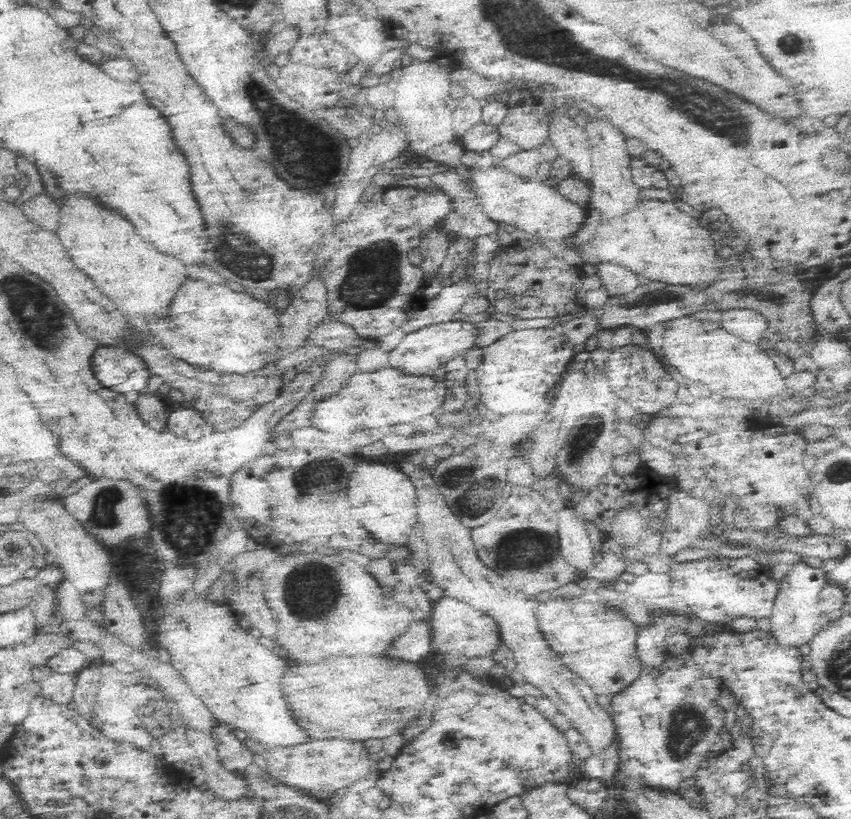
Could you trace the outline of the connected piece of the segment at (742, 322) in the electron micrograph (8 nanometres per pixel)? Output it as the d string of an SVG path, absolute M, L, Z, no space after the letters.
M736 309L719 313L722 326L735 335L749 340L767 342L767 320L763 313L750 309Z

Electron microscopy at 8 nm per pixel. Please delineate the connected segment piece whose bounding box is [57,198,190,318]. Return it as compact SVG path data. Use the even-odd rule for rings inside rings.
M66 198L60 208L60 218L62 218L62 224L60 224L57 234L60 234L66 257L70 258L70 262L76 270L86 274L86 278L94 280L94 286L104 296L108 296L116 304L118 310L122 310L124 314L144 314L144 316L158 316L158 318L168 314L168 306L174 302L182 284L190 278L188 266L180 266L176 258L154 252L154 246L148 246L142 242L130 242L128 232L134 232L132 224L104 204L74 202L72 198Z

